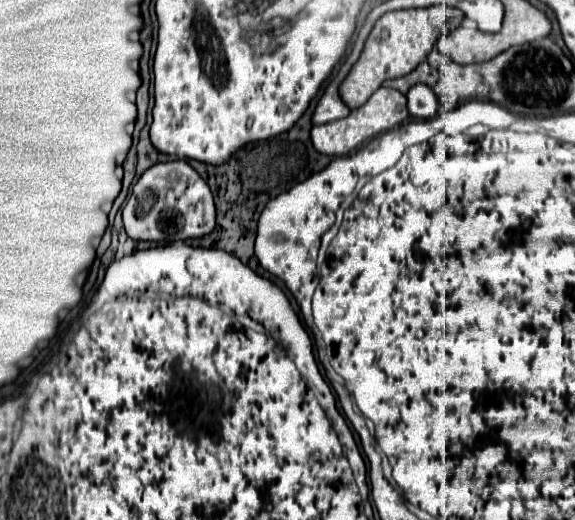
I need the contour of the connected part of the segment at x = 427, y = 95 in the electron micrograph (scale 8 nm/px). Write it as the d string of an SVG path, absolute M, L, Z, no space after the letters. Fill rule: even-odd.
M416 84L406 92L408 112L416 118L434 118L438 110L438 98L426 84Z

